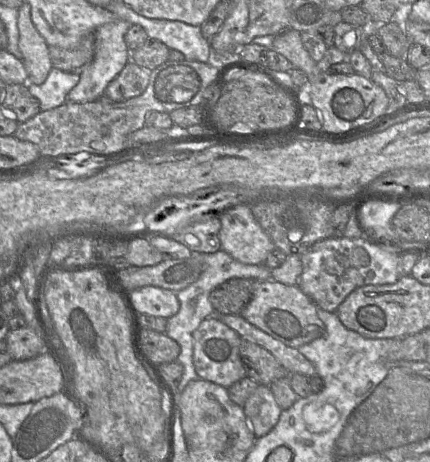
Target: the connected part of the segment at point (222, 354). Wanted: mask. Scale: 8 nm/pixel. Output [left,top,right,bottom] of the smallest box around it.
[193,318,247,388]

